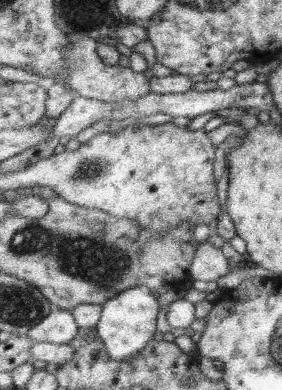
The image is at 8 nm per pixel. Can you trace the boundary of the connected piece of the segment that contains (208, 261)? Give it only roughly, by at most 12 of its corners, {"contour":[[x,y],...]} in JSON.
{"contour":[[194,248],[188,279],[216,281],[229,272],[220,248]]}

